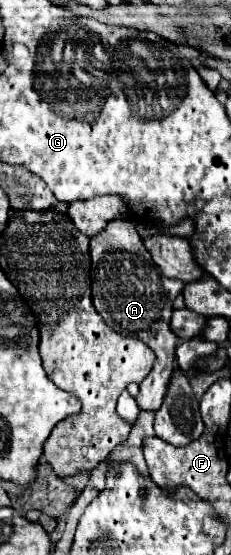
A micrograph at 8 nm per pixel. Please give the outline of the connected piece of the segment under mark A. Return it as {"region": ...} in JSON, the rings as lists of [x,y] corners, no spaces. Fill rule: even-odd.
{"region":[[[112,221],[108,227],[92,237],[90,241],[90,255],[92,255],[92,299],[96,311],[104,317],[106,325],[112,327],[120,335],[136,337],[144,341],[156,353],[158,361],[154,363],[152,373],[140,383],[140,395],[136,397],[140,409],[160,409],[164,401],[164,391],[168,391],[168,379],[172,379],[174,359],[176,359],[176,345],[178,337],[172,333],[170,317],[174,311],[174,299],[184,289],[184,283],[176,279],[166,279],[162,283],[162,273],[152,263],[142,237],[138,231],[126,221]]]}

